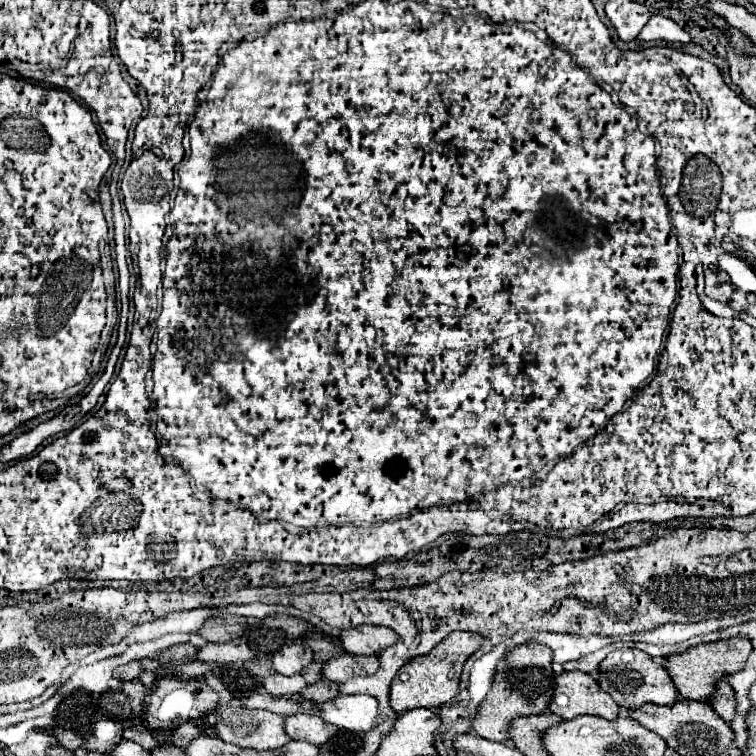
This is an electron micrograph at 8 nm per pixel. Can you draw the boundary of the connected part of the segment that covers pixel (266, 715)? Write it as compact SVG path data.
M229 706L221 714L221 722L215 726L217 736L241 748L255 750L277 750L283 748L291 738L283 730L285 716L269 710L249 710Z

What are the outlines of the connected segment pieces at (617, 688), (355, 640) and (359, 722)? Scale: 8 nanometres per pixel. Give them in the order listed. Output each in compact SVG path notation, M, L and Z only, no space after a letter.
M619 648L611 652L603 662L601 662L601 678L597 680L599 686L611 694L611 698L627 710L635 710L635 706L643 706L647 702L651 704L661 704L661 706L673 706L679 698L679 692L675 692L675 686L665 672L667 668L659 662L655 662L649 654L633 650L633 648Z
M357 626L341 632L343 648L353 656L377 656L379 650L387 650L399 640L395 630L383 626Z
M341 694L335 700L321 704L321 718L349 732L367 734L377 728L379 702L375 702L375 698L365 694L353 696Z

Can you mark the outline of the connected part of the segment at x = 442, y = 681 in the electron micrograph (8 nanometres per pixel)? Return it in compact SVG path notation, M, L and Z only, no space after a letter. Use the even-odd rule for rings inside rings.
M451 632L445 640L441 640L431 654L419 656L405 664L399 674L391 682L391 708L395 712L405 712L411 708L427 706L427 708L439 708L441 704L449 702L459 694L459 682L461 682L461 668L467 662L471 654L479 650L483 644L481 634L471 632Z

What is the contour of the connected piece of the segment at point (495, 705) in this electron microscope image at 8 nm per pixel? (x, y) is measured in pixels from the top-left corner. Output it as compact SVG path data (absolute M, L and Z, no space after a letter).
M529 642L515 648L509 656L497 664L493 688L489 690L479 714L473 718L473 730L493 742L511 742L507 738L507 726L523 714L543 714L549 710L551 694L555 690L555 672L551 670L551 650L547 646Z

